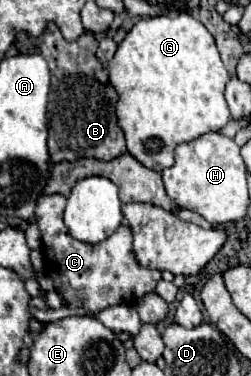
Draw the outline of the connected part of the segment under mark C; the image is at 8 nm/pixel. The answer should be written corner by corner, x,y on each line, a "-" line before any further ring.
60,194
38,198
36,206
36,224
42,232
42,254
46,260
46,276
52,278
56,294
62,298
68,308
84,308
90,316
96,316
100,310
118,304
134,304
144,294
156,290
158,280
162,278
158,270
150,270
138,264
132,250
132,230
122,224
110,238
98,244
86,244
70,236
62,216
64,216
66,198

